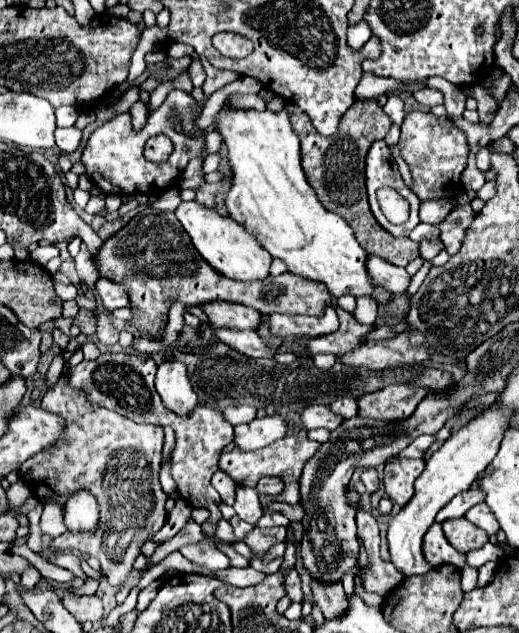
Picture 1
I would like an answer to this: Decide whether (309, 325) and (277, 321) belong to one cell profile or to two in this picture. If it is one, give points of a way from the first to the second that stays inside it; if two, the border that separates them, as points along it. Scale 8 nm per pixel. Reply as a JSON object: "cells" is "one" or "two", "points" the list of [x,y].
{"cells":"one","points":[[291,328]]}

